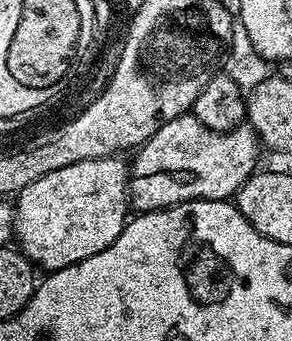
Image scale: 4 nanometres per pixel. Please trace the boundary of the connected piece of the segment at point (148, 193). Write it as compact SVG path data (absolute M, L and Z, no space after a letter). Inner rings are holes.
M185 114L174 118L170 122L166 122L157 130L154 135L145 140L142 147L139 149L139 156L136 162L137 166L134 166L134 177L130 182L130 194L134 199L134 204L140 207L141 213L154 212L157 208L167 208L170 204L181 204L183 200L228 200L229 198L235 197L236 193L239 192L243 184L248 181L250 174L257 171L258 165L256 165L256 159L260 156L260 148L262 149L262 140L257 135L255 128L248 122L237 124L236 127L229 129L226 132L219 132L213 128L207 128L206 125L191 114Z

